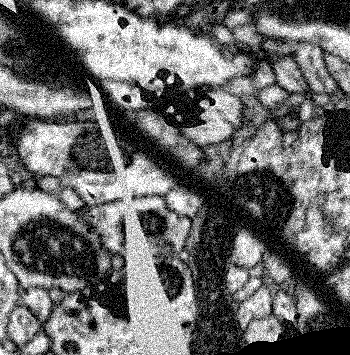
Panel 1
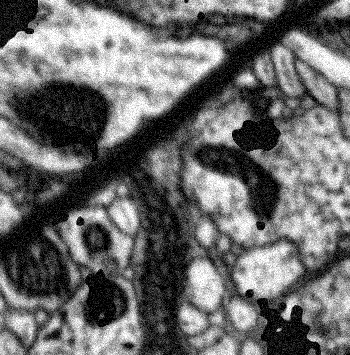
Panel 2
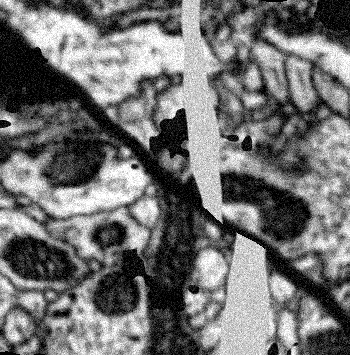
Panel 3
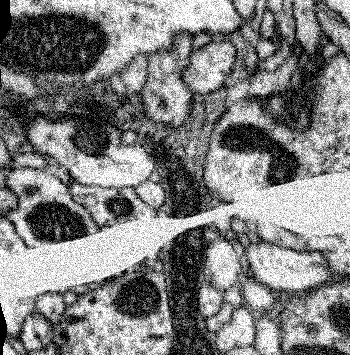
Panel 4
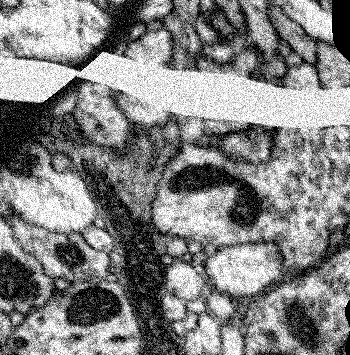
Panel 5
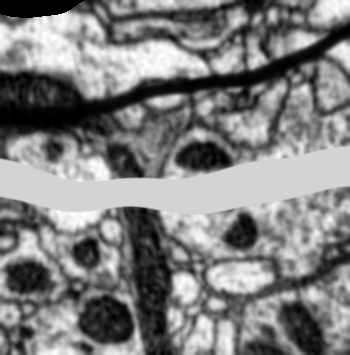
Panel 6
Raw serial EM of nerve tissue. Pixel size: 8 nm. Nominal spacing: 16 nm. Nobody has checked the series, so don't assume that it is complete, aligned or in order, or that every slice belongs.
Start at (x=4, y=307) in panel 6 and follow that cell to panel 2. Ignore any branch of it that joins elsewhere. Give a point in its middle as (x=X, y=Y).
(x=24, y=326)

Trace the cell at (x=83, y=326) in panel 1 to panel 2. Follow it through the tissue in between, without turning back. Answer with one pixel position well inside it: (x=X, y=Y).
(x=96, y=332)

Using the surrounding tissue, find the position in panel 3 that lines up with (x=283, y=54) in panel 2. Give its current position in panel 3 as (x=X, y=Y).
(x=301, y=68)

